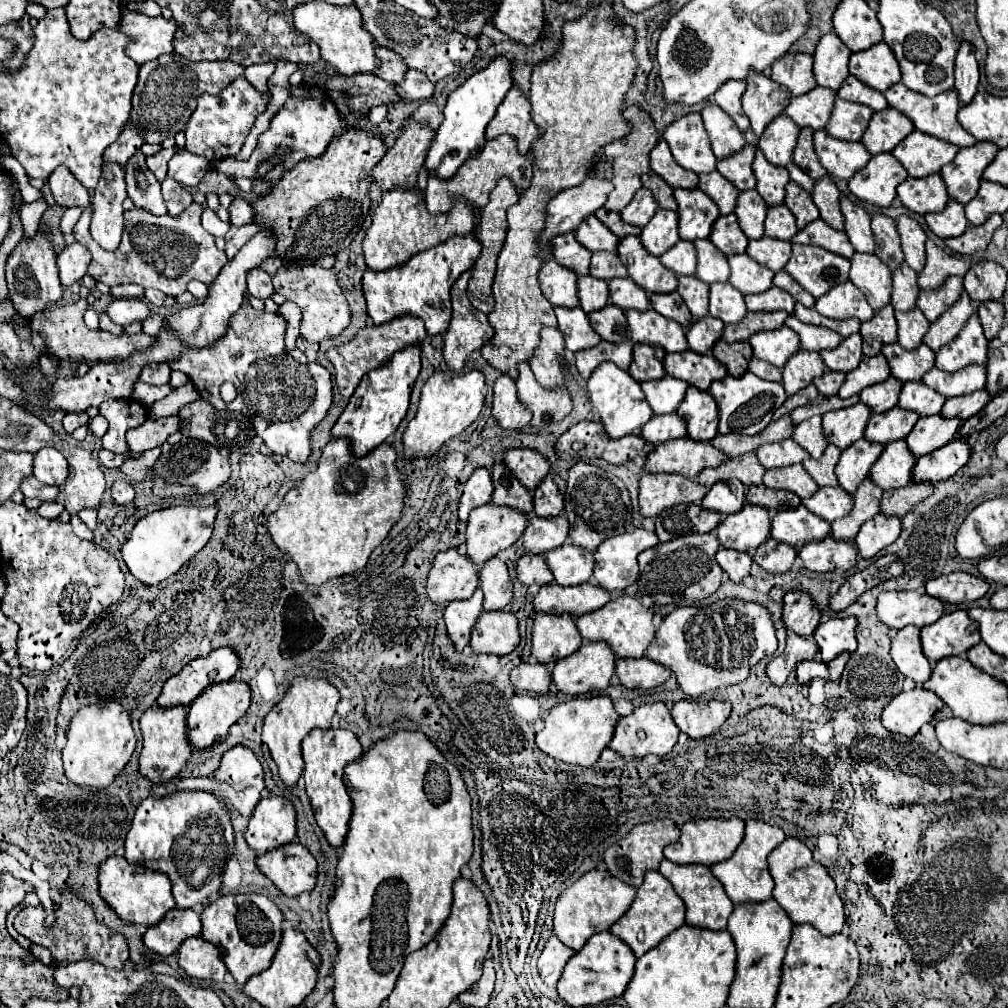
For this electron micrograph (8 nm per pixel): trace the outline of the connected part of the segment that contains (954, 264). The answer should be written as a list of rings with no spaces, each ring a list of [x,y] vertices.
[[[927,239],[925,243],[925,253],[925,267],[917,275],[917,283],[921,289],[937,289],[949,275],[963,277],[967,273],[967,267],[959,257],[949,255],[931,239]]]

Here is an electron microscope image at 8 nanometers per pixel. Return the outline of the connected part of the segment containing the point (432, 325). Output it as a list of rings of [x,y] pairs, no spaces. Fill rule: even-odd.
[[[475,229],[467,235],[453,235],[439,247],[425,249],[413,255],[407,263],[391,267],[389,271],[371,271],[363,275],[363,293],[367,299],[367,311],[375,325],[387,323],[401,315],[417,315],[423,319],[429,335],[445,333],[451,321],[451,285],[453,281],[477,261],[481,253],[481,243]],[[427,303],[433,303],[429,307]]]

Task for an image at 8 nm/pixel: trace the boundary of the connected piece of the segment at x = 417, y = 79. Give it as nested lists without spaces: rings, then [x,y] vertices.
[[[415,69],[407,71],[407,77],[403,77],[401,83],[397,83],[399,97],[405,101],[425,101],[433,95],[435,85],[427,81],[423,73],[417,73]]]

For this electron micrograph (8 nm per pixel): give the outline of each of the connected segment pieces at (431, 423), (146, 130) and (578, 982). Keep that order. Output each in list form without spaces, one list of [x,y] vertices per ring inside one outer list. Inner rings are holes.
[[[435,371],[421,389],[419,411],[413,421],[409,421],[403,435],[405,457],[433,457],[447,439],[463,433],[481,413],[485,403],[485,375],[483,371],[469,371],[463,375],[449,375]]]
[[[163,55],[157,61],[149,61],[139,71],[139,81],[133,91],[133,111],[131,123],[139,129],[139,135],[145,143],[163,143],[167,137],[175,137],[179,131],[185,131],[191,113],[195,111],[197,95],[209,93],[217,95],[225,85],[243,77],[245,67],[233,61],[215,61],[215,63],[191,63],[185,57]]]
[[[601,931],[599,935],[593,935],[581,951],[573,955],[573,959],[567,963],[567,969],[563,971],[561,981],[557,983],[559,997],[571,1005],[571,1007],[585,1007],[585,1005],[597,1005],[613,997],[621,997],[627,983],[633,977],[635,967],[635,955],[631,947],[615,937],[611,931]]]

